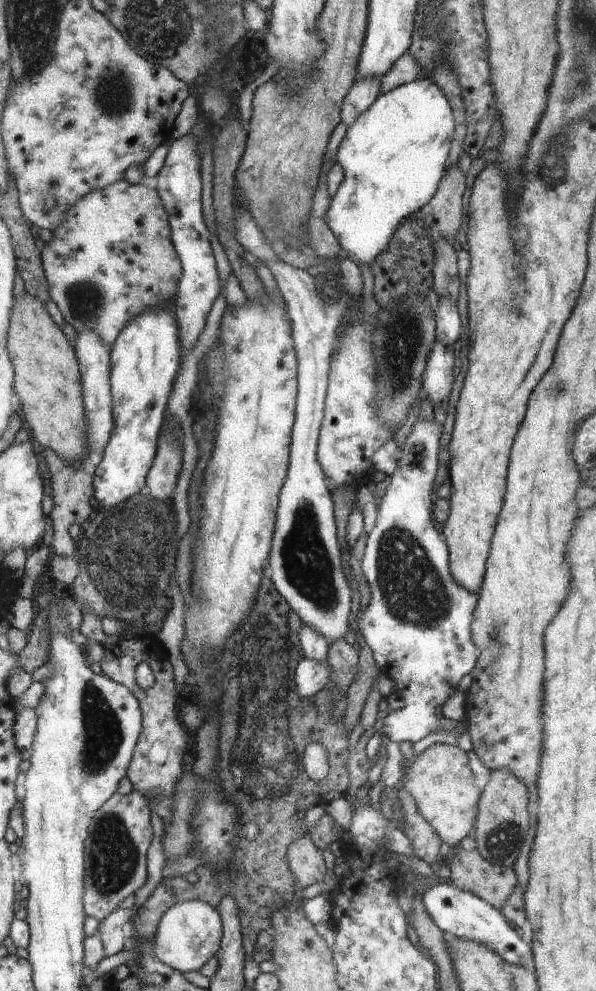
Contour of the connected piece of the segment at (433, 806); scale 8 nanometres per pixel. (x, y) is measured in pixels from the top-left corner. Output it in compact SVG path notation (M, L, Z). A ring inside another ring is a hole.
M402 741L400 750L407 766L404 788L412 793L418 812L425 818L444 842L444 848L457 845L464 837L472 835L477 817L480 789L474 784L474 773L468 764L468 755L459 746L440 743L429 746L422 754L413 754L413 742ZM412 759L412 764L407 760Z

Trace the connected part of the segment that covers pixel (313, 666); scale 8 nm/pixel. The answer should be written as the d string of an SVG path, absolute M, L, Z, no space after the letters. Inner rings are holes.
M305 658L295 668L295 691L301 699L310 698L323 690L328 679L328 662L320 664Z

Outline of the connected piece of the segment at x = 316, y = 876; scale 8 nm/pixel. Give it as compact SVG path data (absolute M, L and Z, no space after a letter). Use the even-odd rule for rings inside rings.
M302 835L292 842L288 847L287 857L293 878L302 888L326 881L328 873L322 851L310 837Z

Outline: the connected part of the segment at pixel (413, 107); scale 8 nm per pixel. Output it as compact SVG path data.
M426 77L413 80L408 84L396 87L389 93L380 95L369 107L365 110L354 122L350 128L347 128L340 146L338 147L337 154L335 156L336 163L339 164L340 170L345 172L345 177L340 188L334 193L331 198L328 211L325 213L323 219L326 221L328 228L334 233L334 236L338 239L340 246L368 266L371 265L372 260L376 258L381 252L387 249L390 244L392 235L396 232L399 224L406 217L412 216L412 214L419 211L425 204L428 204L434 193L439 187L441 178L445 175L447 168L447 158L451 147L453 132L455 129L455 120L453 119L453 112L448 100L444 96L444 93L438 88L438 85Z

